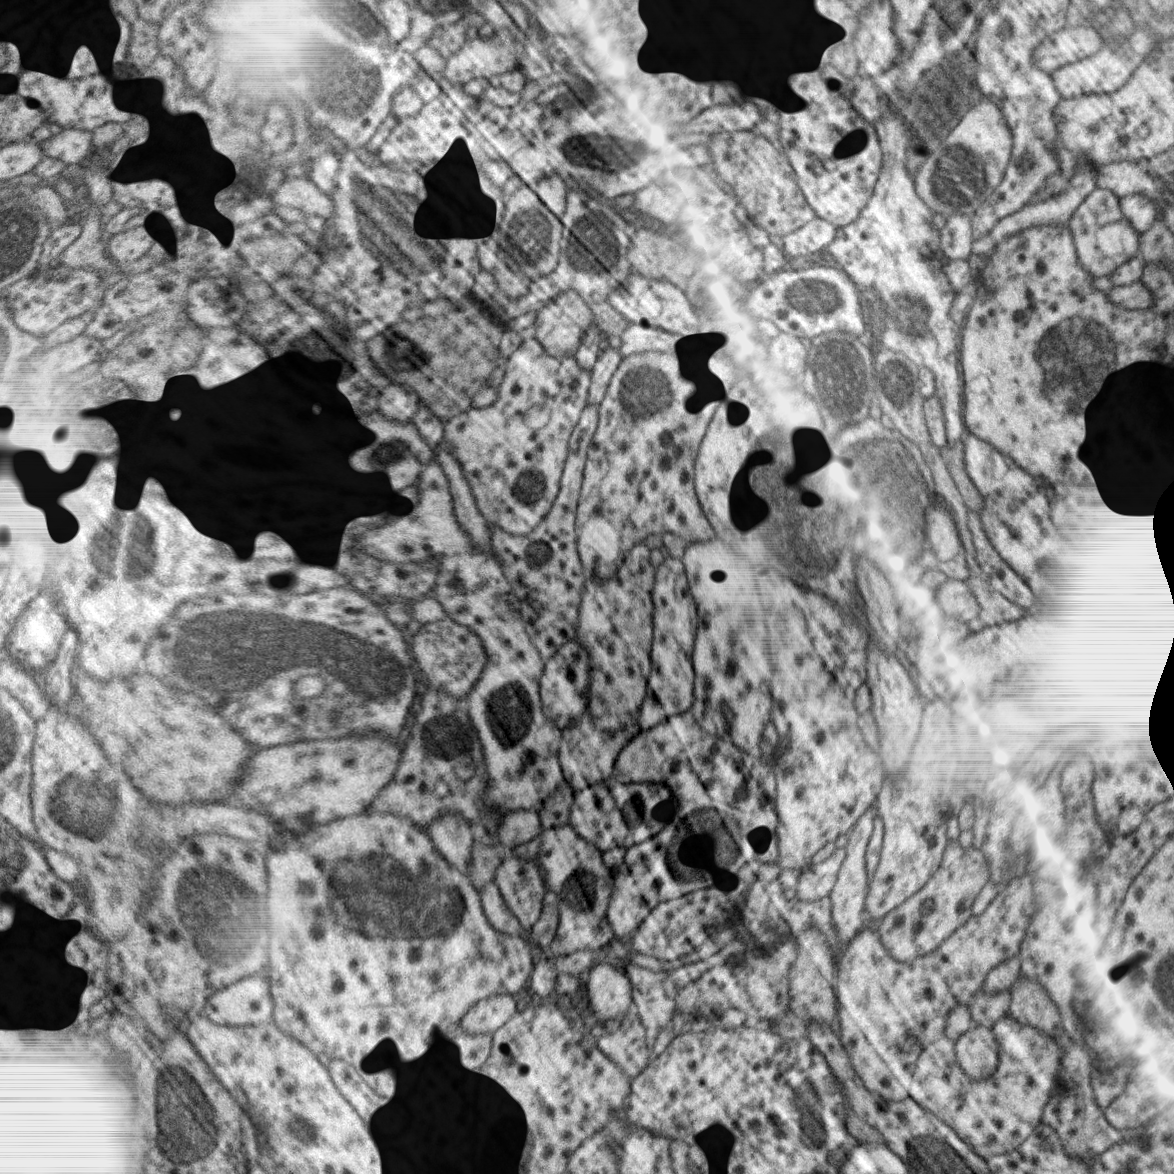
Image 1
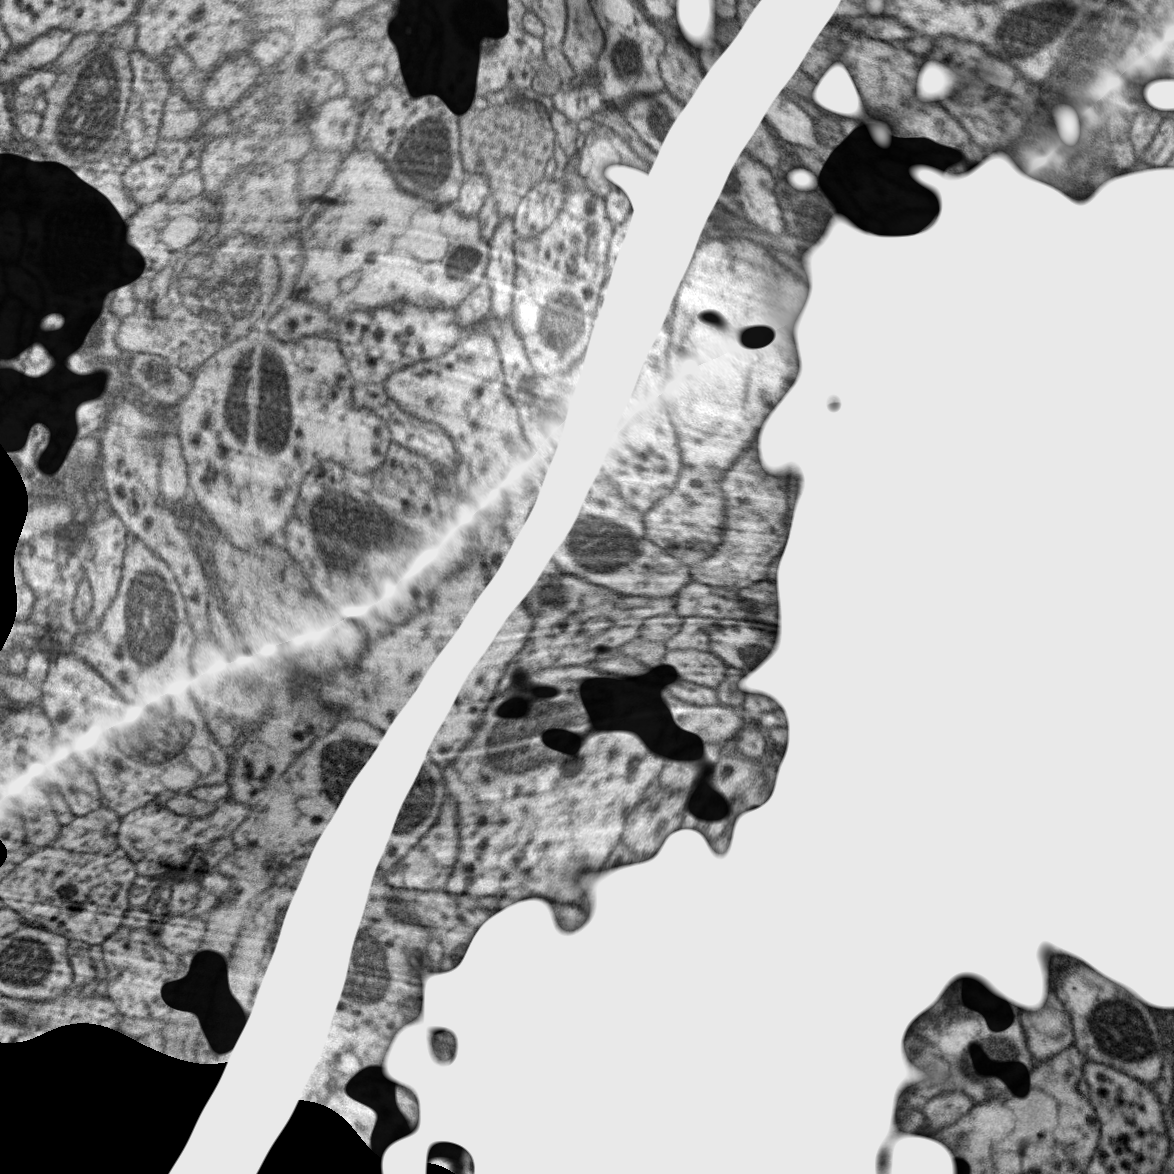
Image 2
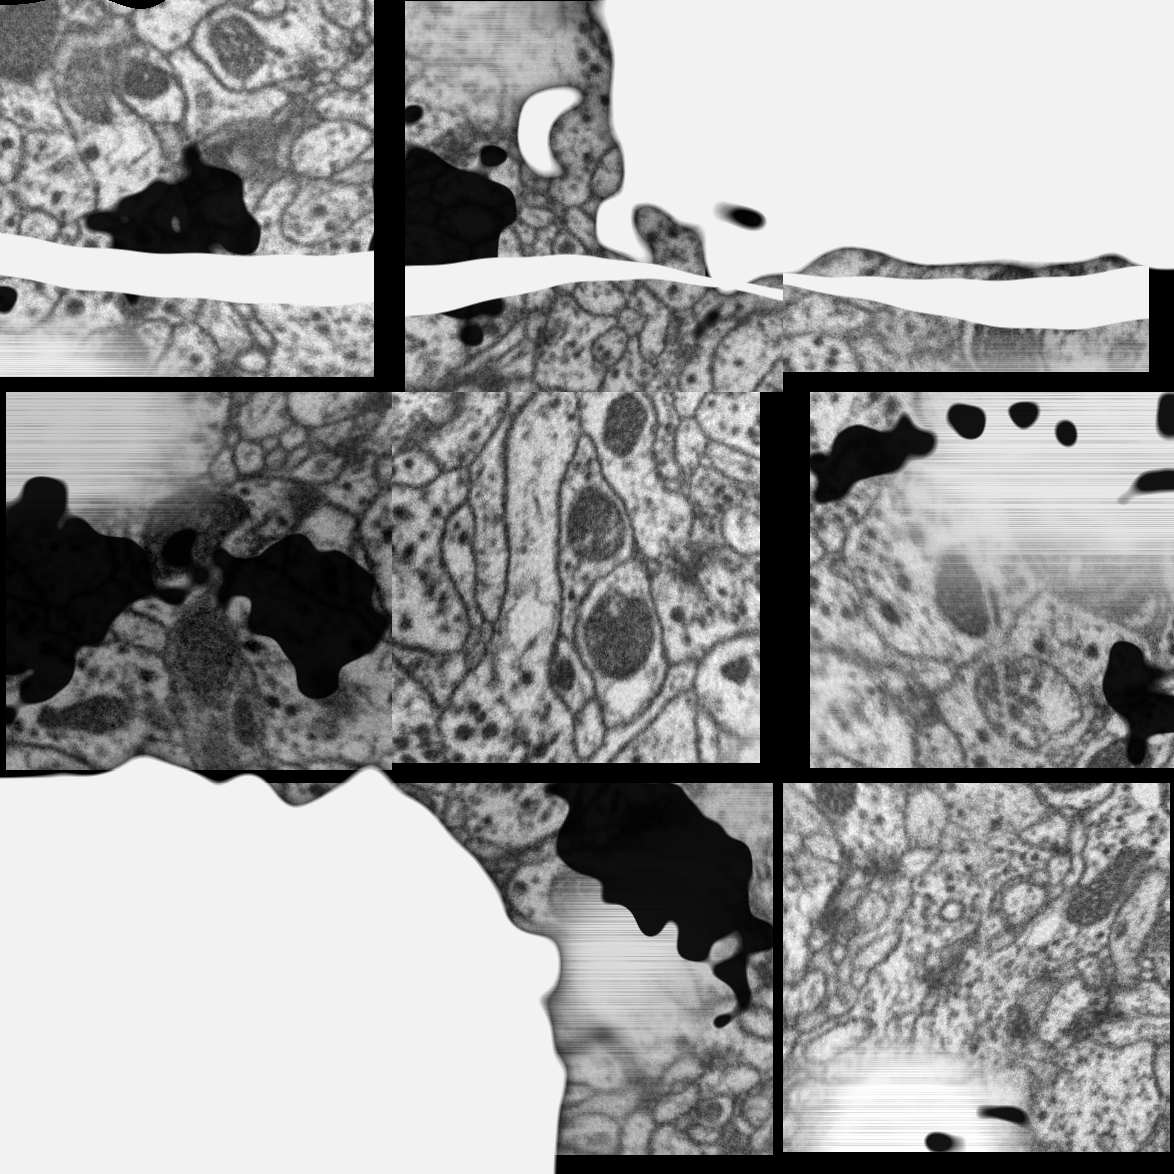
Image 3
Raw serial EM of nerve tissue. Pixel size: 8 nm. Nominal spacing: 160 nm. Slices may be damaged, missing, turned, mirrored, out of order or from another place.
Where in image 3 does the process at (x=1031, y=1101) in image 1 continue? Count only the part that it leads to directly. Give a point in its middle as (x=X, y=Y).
(x=54, y=179)

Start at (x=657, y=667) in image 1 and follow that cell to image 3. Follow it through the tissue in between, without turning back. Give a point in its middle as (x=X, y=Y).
(x=455, y=551)

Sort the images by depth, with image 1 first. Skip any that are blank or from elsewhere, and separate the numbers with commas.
1, 2, 3

